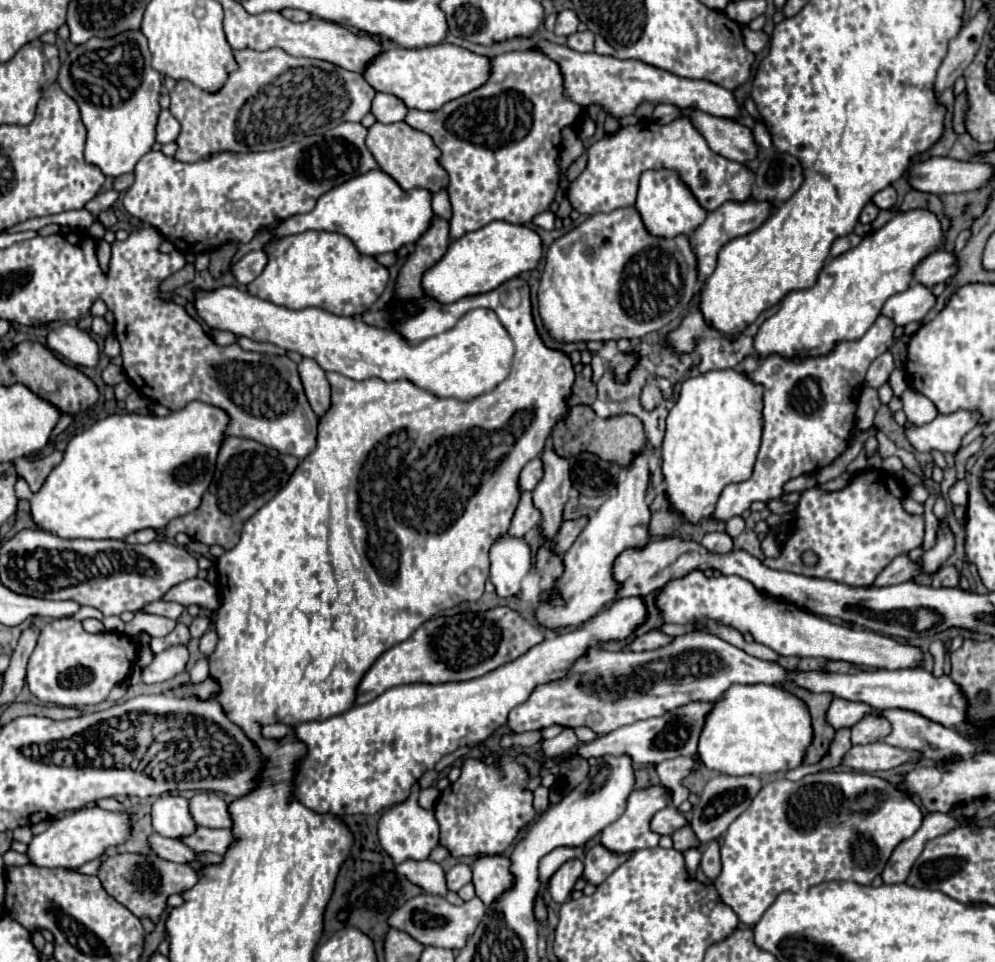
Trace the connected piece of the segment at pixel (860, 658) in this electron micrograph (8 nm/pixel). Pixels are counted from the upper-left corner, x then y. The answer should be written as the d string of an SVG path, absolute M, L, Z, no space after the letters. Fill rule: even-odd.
M696 570L686 578L668 582L656 600L662 610L664 622L688 624L694 622L700 628L704 618L714 618L720 624L728 624L736 630L750 632L756 642L772 648L780 656L818 656L826 660L844 660L856 666L874 666L886 670L912 668L920 662L922 652L916 646L900 644L892 638L874 634L872 630L852 630L846 626L830 624L826 618L798 610L790 602L770 598L770 594L758 592L750 582L738 576L712 576L706 578L704 572Z

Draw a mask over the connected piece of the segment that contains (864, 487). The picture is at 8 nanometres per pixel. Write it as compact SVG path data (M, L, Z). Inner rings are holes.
M880 470L856 474L852 482L838 492L822 492L818 488L802 492L796 514L792 538L778 558L766 558L764 564L772 570L828 578L848 586L870 586L902 550L910 552L920 546L924 538L924 518L904 512L902 488L888 472ZM804 550L814 550L820 556L818 566L808 568L802 564L800 554Z

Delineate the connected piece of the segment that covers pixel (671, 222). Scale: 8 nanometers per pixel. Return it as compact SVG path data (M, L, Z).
M648 170L642 174L642 182L638 188L638 198L636 198L636 210L642 216L642 222L646 230L652 236L660 238L674 238L674 236L688 236L694 232L704 220L706 220L706 210L698 206L696 198L678 182L678 174L672 170Z

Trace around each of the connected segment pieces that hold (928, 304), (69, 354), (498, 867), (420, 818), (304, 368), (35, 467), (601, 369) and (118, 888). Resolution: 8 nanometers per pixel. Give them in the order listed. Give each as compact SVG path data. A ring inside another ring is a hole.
M912 284L908 290L890 296L882 308L882 314L892 318L898 326L922 320L936 304L936 296L922 284Z
M60 326L48 332L46 344L50 350L62 354L76 366L96 366L98 346L88 332L76 326Z
M482 856L472 864L476 886L476 896L490 906L496 902L506 890L510 890L516 882L514 874L510 872L510 858L508 856Z
M414 784L410 796L404 802L392 806L388 812L384 812L382 818L380 818L380 822L378 822L378 840L380 840L380 846L390 854L390 858L396 864L404 862L406 858L426 860L428 854L438 844L438 822L436 822L432 810L420 808L420 804L418 804L418 792L420 792L420 786Z
M302 358L302 362L298 364L298 372L312 410L318 416L324 416L330 408L330 384L326 380L324 370L314 360Z
M54 450L52 454L40 458L40 460L34 460L34 462L30 462L26 458L18 458L18 460L14 460L14 468L16 468L16 474L28 482L30 490L38 492L42 488L42 484L46 482L48 474L52 472L52 468L58 466L60 462L62 462L62 452Z
M595 354L592 357L590 366L593 371L592 381L597 383L597 381L603 376L603 374L607 371L607 367L605 363L602 361L601 357L598 354Z
M112 854L98 872L98 878L104 886L104 890L118 900L122 906L126 906L134 916L142 918L148 916L150 920L158 922L160 914L166 908L166 898L170 894L180 894L182 890L188 890L198 880L196 868L188 864L174 864L158 858L156 854Z

